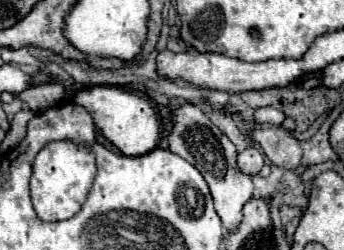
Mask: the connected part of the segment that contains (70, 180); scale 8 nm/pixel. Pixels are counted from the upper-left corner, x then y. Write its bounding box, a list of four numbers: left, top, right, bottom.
[30,140,96,222]

